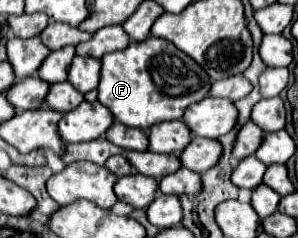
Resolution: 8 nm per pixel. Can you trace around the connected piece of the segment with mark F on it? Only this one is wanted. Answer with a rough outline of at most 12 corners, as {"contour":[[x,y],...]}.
{"contour":[[150,35],[100,61],[98,101],[128,127],[182,119],[204,69]]}

